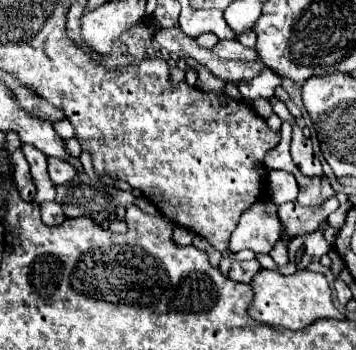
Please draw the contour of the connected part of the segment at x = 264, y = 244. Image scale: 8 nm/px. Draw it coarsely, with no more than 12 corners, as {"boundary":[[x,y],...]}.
{"boundary":[[259,200],[231,234],[233,252],[269,254],[279,240],[277,206]]}

